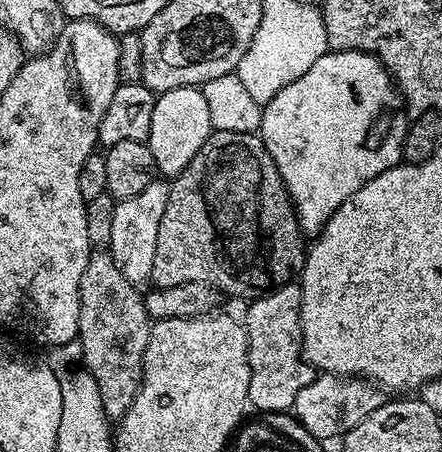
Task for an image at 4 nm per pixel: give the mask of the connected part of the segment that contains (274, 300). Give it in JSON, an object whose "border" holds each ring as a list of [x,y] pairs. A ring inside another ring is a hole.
{"border":[[[296,281],[252,299],[243,317],[251,380],[248,405],[257,410],[292,411],[295,396],[315,377],[301,352],[301,287]]]}

